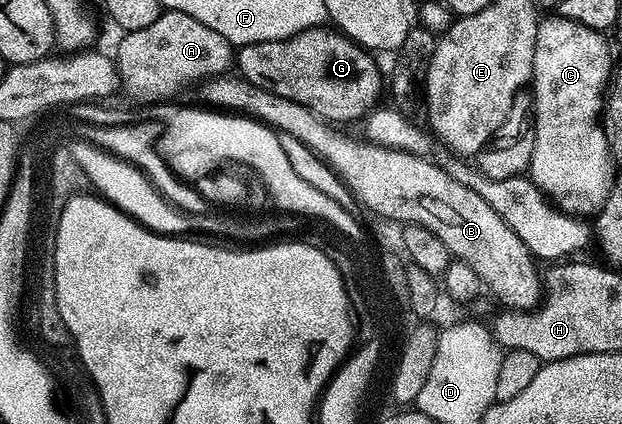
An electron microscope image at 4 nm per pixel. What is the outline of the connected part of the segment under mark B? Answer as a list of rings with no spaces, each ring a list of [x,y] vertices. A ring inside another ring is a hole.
[[[232,72],[206,77],[199,88],[206,101],[204,104],[210,110],[228,111],[264,122],[286,138],[294,137],[299,144],[314,149],[349,184],[350,191],[371,212],[386,217],[386,222],[422,225],[427,231],[435,231],[435,235],[447,243],[454,258],[475,267],[475,275],[479,275],[482,286],[488,292],[490,289],[502,301],[502,306],[532,309],[538,304],[543,295],[543,277],[539,269],[537,273],[538,262],[523,239],[495,215],[491,203],[476,193],[472,184],[456,181],[451,174],[427,161],[428,158],[404,153],[401,149],[384,149],[364,140],[348,141],[335,130],[338,128],[314,117],[307,107],[271,95],[271,91],[263,91],[263,87],[255,87],[255,83]]]

